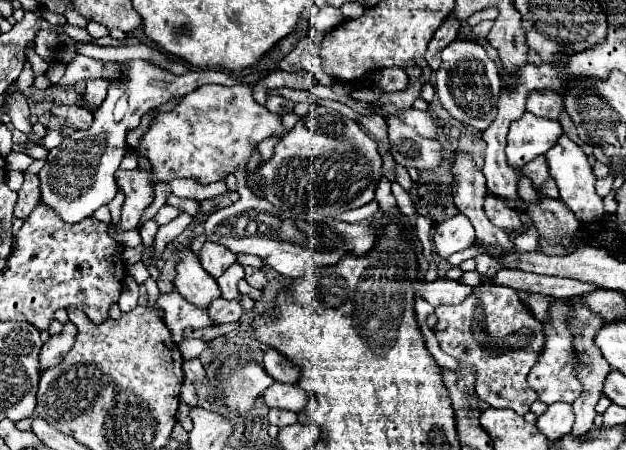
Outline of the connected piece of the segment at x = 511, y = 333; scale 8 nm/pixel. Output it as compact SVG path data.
M490 286L456 306L438 306L434 334L440 348L466 366L476 370L476 394L494 408L510 408L524 416L538 398L528 386L526 376L544 346L540 322L520 302L516 292L506 286Z

